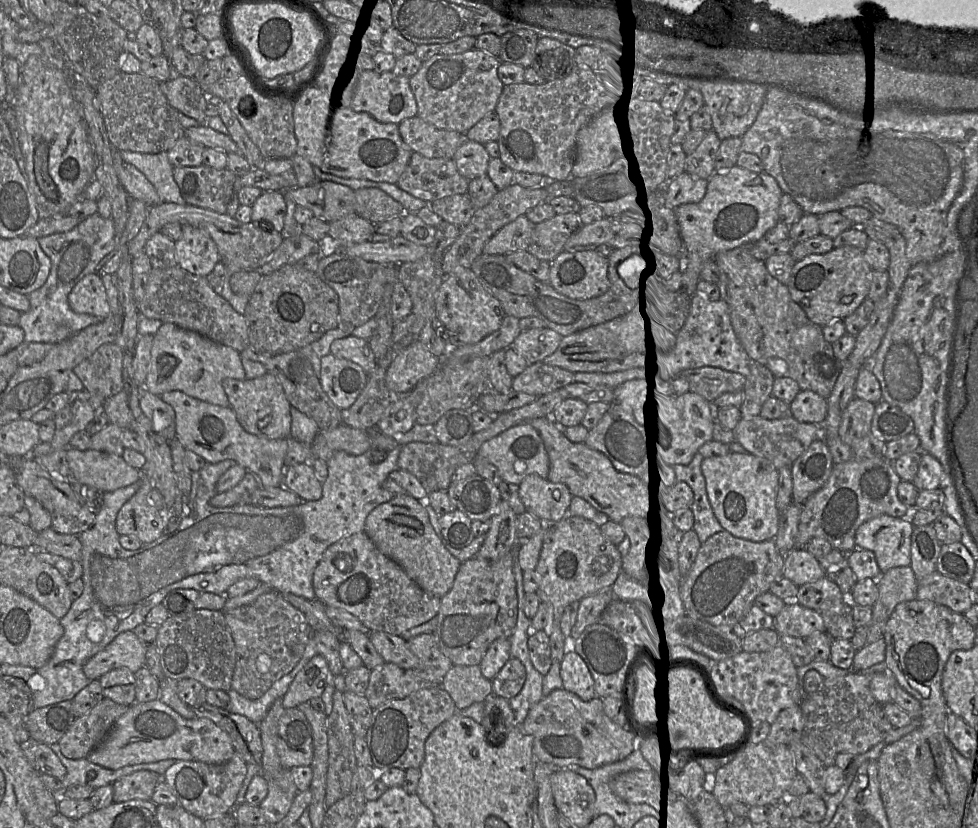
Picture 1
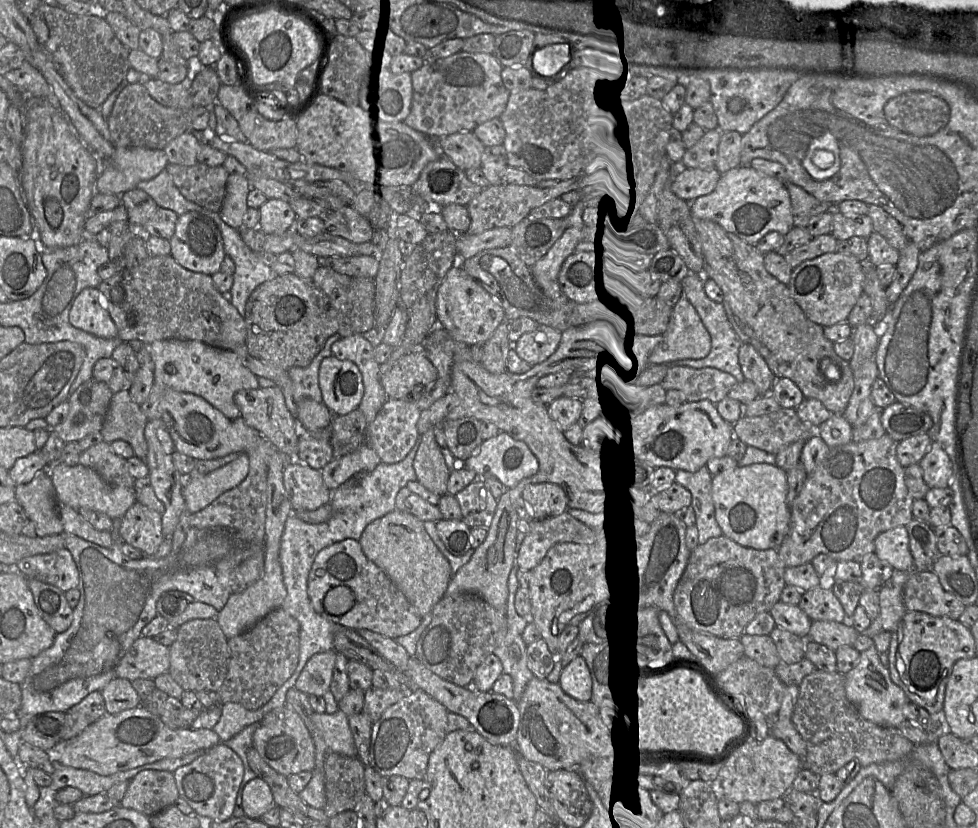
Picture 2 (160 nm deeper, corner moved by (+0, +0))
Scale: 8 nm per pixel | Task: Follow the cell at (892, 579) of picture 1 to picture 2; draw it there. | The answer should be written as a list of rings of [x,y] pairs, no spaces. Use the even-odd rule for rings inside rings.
[[[884,584],[878,589],[880,611],[864,632],[868,637],[873,638],[882,631],[893,632],[896,629],[900,620],[907,613],[903,601],[903,587],[904,585]]]

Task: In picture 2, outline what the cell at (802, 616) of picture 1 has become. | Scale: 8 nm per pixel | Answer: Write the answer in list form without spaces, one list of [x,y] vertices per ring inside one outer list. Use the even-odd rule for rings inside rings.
[[[812,621],[807,639],[836,651],[841,646],[853,646],[858,634],[849,621]]]

